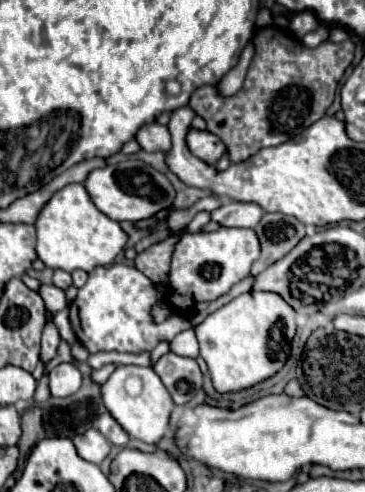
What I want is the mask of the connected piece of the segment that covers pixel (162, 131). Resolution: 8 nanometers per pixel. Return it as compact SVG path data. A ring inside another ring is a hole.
M147 124L135 136L143 150L147 152L167 152L171 148L171 136L167 126L161 124Z

